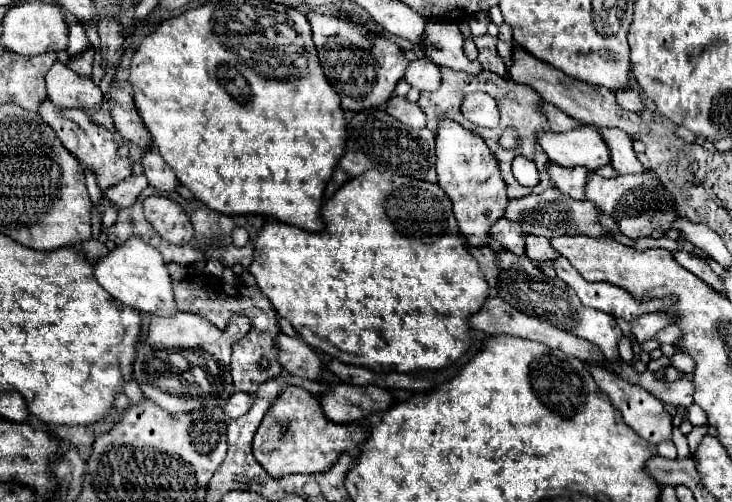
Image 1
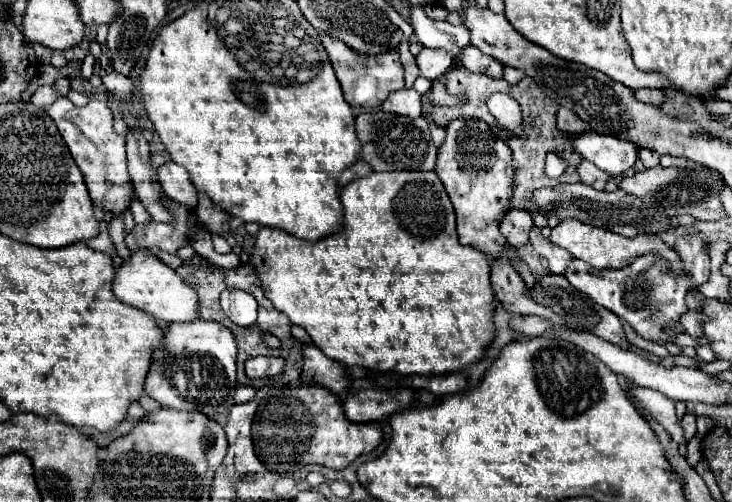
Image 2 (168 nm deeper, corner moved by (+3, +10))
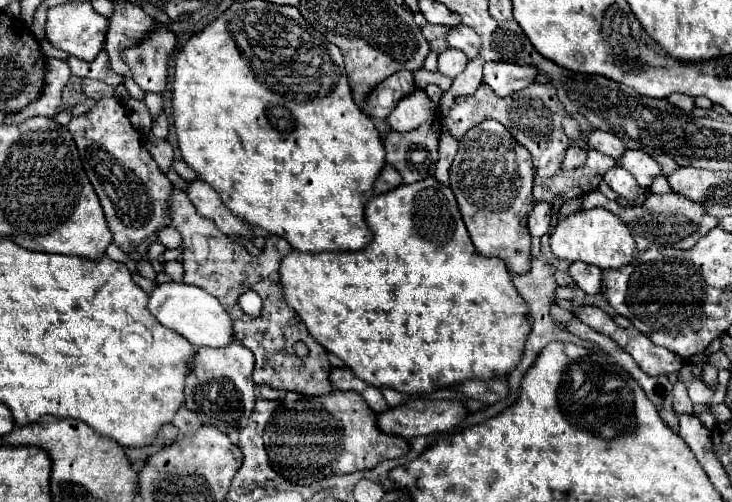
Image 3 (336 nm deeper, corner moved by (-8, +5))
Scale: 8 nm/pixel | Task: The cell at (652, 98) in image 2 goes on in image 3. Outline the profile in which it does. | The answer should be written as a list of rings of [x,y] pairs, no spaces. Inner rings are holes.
[[[671,94],[671,96],[667,96],[667,100],[673,104],[673,106],[677,106],[677,108],[681,108],[681,110],[685,110],[685,112],[691,112],[693,110],[693,100],[689,98],[689,96],[685,96],[685,94]]]

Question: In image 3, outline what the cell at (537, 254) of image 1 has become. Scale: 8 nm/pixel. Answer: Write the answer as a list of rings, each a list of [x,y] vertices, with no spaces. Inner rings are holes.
[[[573,262],[569,266],[569,276],[585,294],[599,294],[601,290],[601,270],[587,262]]]

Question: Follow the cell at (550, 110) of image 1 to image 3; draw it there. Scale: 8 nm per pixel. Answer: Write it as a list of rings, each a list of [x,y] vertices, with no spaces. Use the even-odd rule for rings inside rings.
[[[591,130],[589,136],[587,136],[587,144],[589,144],[589,148],[595,148],[595,150],[599,150],[603,154],[613,156],[615,160],[625,150],[623,142],[617,136],[613,136],[611,132],[603,132],[603,130]]]

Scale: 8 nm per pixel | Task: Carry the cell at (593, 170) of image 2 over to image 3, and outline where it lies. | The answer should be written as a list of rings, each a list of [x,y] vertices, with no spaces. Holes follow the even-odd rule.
[[[619,166],[607,170],[605,176],[603,176],[603,182],[609,184],[619,196],[623,196],[627,200],[635,200],[639,194],[643,194],[643,190],[635,182],[635,178],[627,170],[623,170]]]

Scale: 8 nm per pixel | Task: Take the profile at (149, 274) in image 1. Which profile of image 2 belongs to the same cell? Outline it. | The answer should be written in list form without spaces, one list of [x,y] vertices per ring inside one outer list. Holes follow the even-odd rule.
[[[134,251],[124,261],[124,265],[116,269],[114,293],[122,303],[138,307],[164,323],[192,323],[200,319],[196,291],[190,289],[174,269],[164,265],[160,259],[148,255],[146,251]]]

